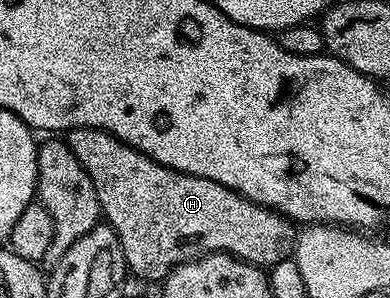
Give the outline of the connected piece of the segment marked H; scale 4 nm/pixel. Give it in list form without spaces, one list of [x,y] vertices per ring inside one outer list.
[[[74,128],[66,142],[94,182],[103,219],[118,234],[133,277],[163,281],[179,264],[207,252],[228,252],[261,266],[277,264],[295,253],[297,225],[274,208],[255,204],[210,178],[170,170],[97,128]]]

